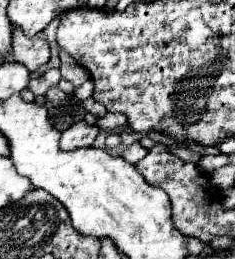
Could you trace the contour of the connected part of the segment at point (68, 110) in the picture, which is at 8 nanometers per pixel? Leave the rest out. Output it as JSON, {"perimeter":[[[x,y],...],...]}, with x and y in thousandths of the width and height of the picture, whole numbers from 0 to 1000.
{"perimeter":[[[247,332],[213,340],[196,363],[196,417],[204,417],[204,440],[213,440],[213,471],[230,494],[247,494],[255,510],[272,510],[289,486],[357,463],[366,448],[366,425],[349,417],[340,386],[323,386],[315,371],[289,371],[272,363]]]}

